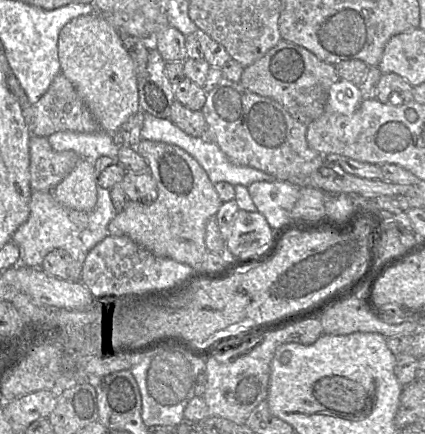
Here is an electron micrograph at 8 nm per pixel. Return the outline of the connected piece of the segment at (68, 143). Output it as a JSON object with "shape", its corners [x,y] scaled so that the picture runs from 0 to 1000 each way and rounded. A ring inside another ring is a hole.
{"shape":[[[144,302],[111,316],[132,348],[174,348],[191,366],[224,373],[235,362],[275,364],[285,334],[268,325],[264,309],[245,302],[224,306],[179,306]]]}

